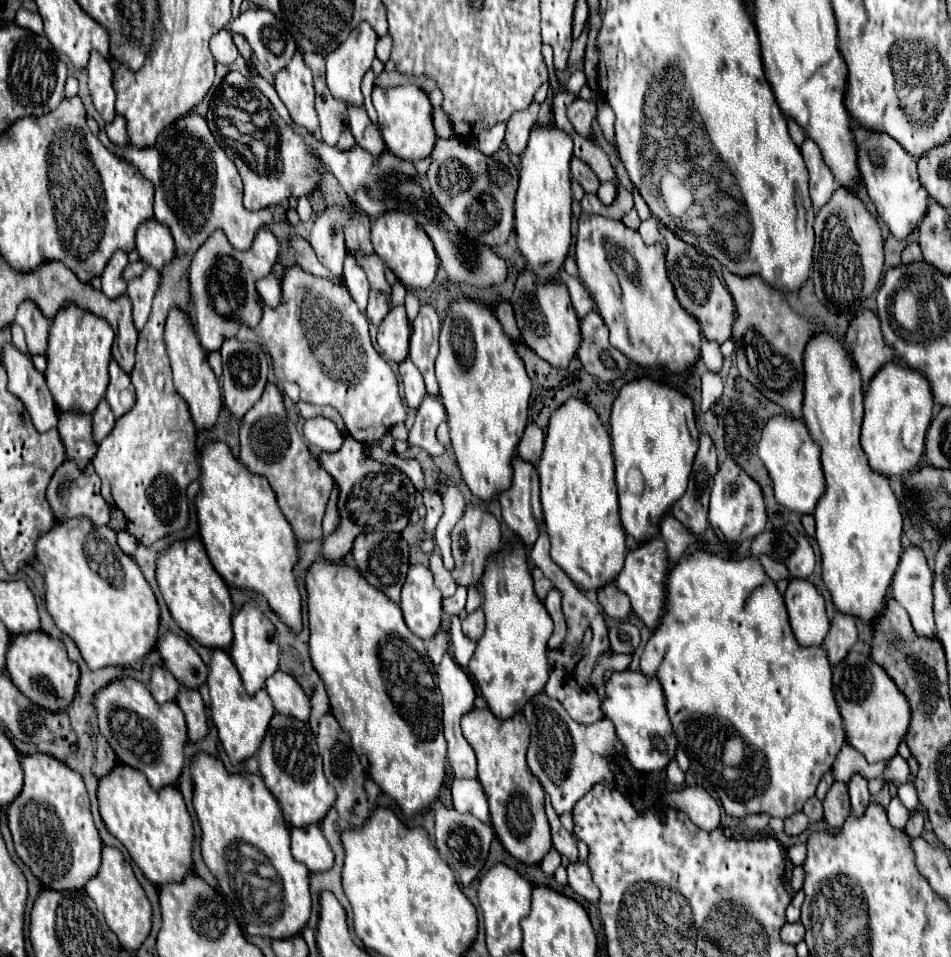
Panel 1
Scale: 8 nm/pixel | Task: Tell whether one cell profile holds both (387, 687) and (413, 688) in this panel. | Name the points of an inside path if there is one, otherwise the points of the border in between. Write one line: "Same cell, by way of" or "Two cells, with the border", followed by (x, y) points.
Same cell, by way of (400, 684)

